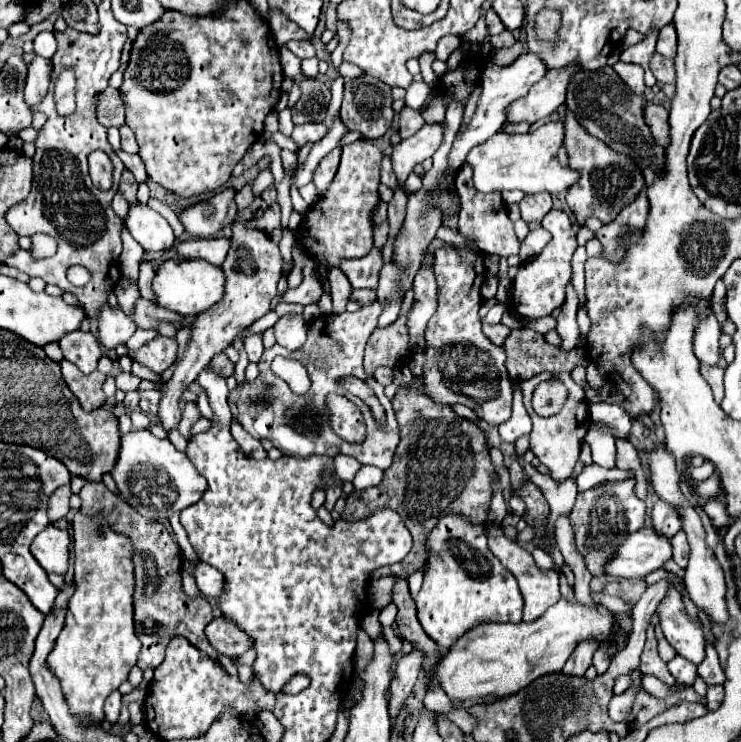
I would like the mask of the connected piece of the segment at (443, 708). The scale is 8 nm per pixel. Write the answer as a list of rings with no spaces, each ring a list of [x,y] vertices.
[[[438,685],[426,690],[424,705],[426,709],[436,712],[450,712],[455,709],[455,705]]]

